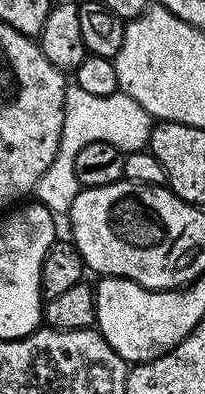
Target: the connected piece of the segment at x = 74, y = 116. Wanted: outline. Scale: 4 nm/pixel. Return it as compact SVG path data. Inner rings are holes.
M75 84L69 85L64 92L62 140L59 141L58 156L36 185L35 199L43 203L52 213L67 213L82 189L73 172L74 159L82 148L86 148L87 144L104 142L113 144L124 153L143 150L147 147L153 125L152 116L126 93L117 92L104 97L93 96Z

